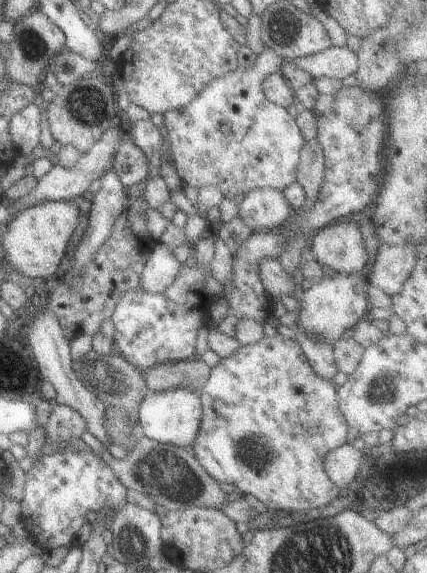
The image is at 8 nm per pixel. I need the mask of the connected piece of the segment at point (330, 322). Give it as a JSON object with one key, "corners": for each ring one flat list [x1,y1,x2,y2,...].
{"corners":[[335,271,332,277,321,277,317,283,301,291,302,297,299,317,296,327,303,329,303,333,319,335,331,343,342,338,341,333,349,329,364,317,368,317,368,304,366,301,366,281,358,277,355,271,342,273]]}

